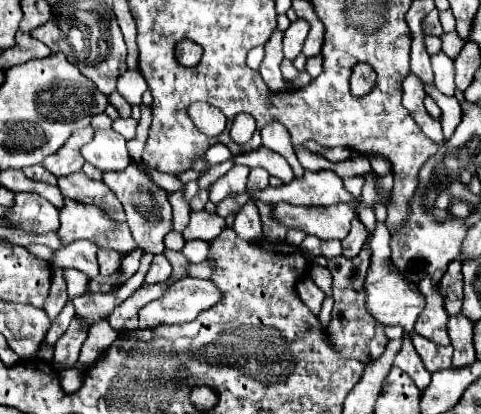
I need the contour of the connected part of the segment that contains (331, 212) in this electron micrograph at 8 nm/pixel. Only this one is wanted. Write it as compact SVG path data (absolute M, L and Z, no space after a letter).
M276 204L274 216L278 222L288 228L300 228L306 234L318 236L322 240L344 240L350 232L350 222L356 218L354 206L292 206L292 204Z

